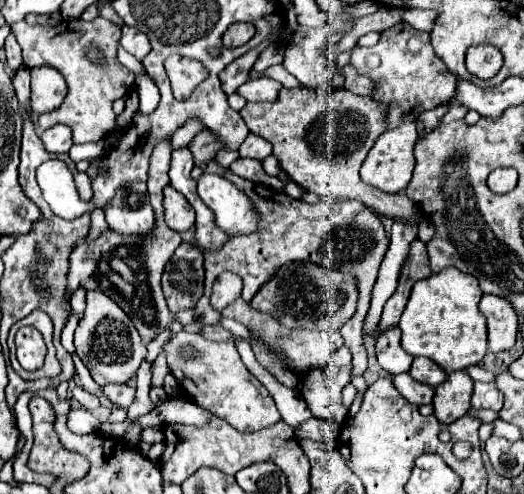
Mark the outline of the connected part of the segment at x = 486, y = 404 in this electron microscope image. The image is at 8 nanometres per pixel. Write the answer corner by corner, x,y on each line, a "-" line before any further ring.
475,383
473,387
473,399
471,399
473,409
493,409
501,411
503,407
503,395
495,387
495,383

